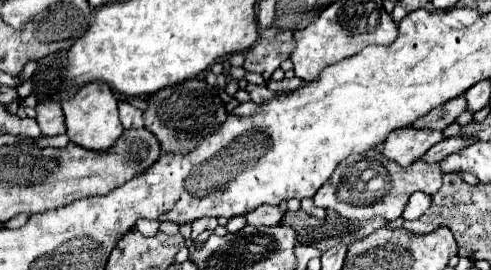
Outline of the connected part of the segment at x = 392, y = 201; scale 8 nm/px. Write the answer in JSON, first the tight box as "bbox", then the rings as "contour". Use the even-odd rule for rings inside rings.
{"bbox":[314,148,442,222],"contour":[[[372,148],[360,154],[350,154],[346,160],[342,160],[342,164],[336,166],[334,174],[316,192],[314,204],[326,210],[334,210],[344,218],[358,222],[372,220],[376,216],[384,220],[396,220],[400,218],[404,204],[416,190],[432,196],[440,190],[440,186],[442,186],[440,164],[428,164],[424,160],[418,160],[410,166],[400,166],[382,156],[382,152],[378,152],[376,148]]]}

